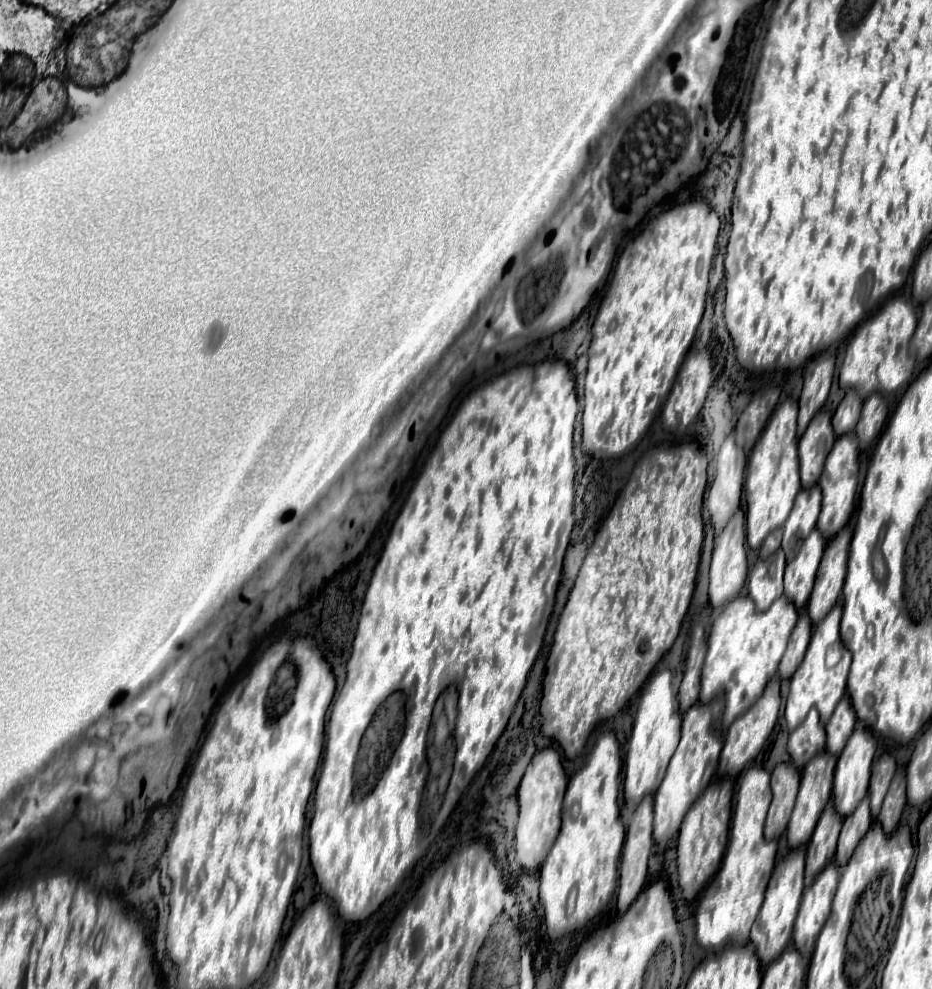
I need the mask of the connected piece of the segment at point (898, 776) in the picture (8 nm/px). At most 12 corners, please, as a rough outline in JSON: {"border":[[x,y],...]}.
{"border":[[897,771],[883,801],[879,823],[897,829],[905,801],[905,773]]}

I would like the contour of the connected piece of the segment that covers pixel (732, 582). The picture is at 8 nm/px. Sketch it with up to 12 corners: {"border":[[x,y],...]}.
{"border":[[733,515],[715,541],[711,607],[739,595],[747,581],[745,517]]}

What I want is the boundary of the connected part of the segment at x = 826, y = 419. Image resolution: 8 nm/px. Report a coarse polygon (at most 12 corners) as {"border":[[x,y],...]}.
{"border":[[819,411],[799,439],[803,489],[819,481],[837,435]]}

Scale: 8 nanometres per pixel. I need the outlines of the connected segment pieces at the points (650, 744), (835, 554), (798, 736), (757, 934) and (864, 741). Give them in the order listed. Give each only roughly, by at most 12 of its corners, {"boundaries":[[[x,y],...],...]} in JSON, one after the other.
{"boundaries":[[[655,669],[625,761],[631,811],[657,793],[677,749],[675,675]],[[855,517],[825,547],[807,603],[813,625],[837,605]],[[819,713],[789,735],[793,765],[803,769],[825,749]],[[799,847],[775,865],[751,945],[767,967],[791,943],[803,895]],[[857,727],[837,759],[833,803],[855,811],[869,787],[875,737]]]}

